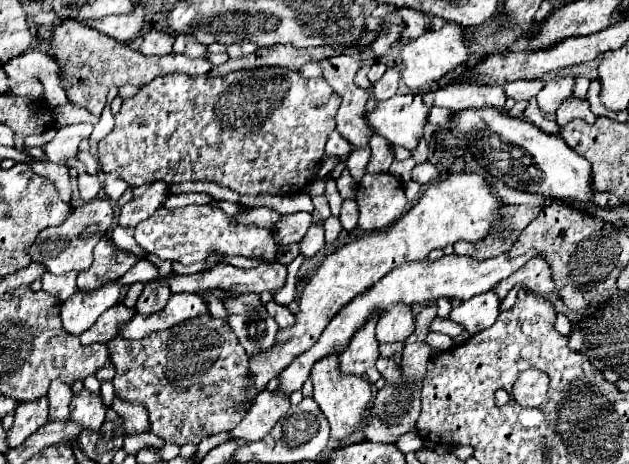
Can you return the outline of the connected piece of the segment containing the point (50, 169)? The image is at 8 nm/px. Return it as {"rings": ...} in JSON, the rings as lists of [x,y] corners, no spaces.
{"rings":[[[38,161],[26,163],[26,165],[32,167],[38,175],[44,175],[44,177],[52,179],[52,181],[58,185],[58,189],[60,189],[62,199],[70,199],[72,189],[70,189],[70,185],[68,185],[70,181],[66,181],[66,179],[68,179],[68,169],[66,169],[66,167],[60,167],[60,165],[56,165],[56,163],[38,163]]]}

